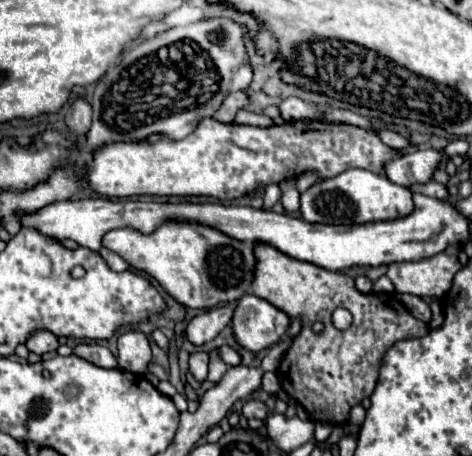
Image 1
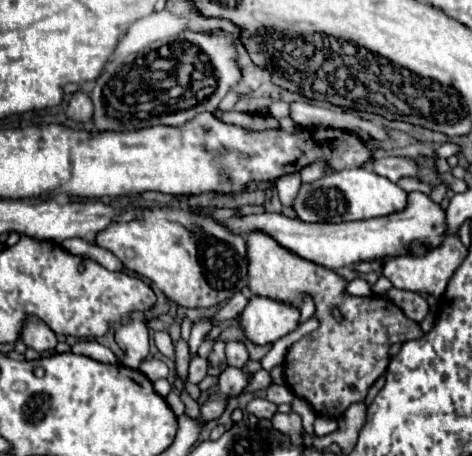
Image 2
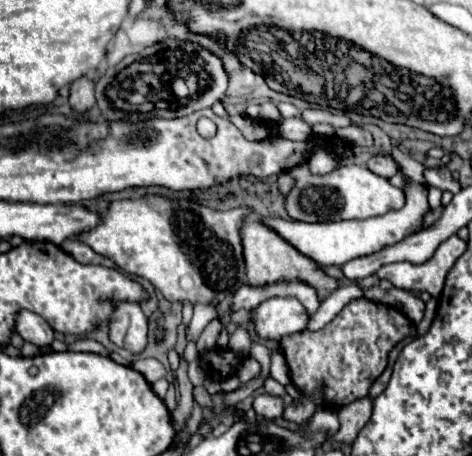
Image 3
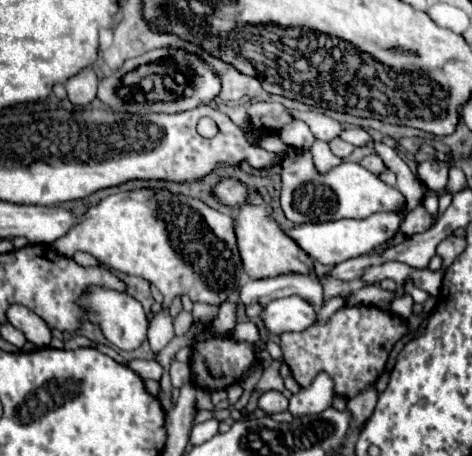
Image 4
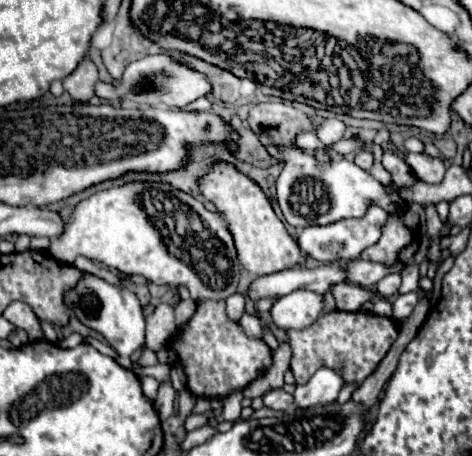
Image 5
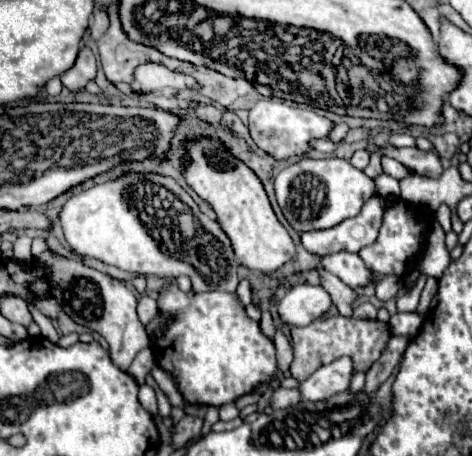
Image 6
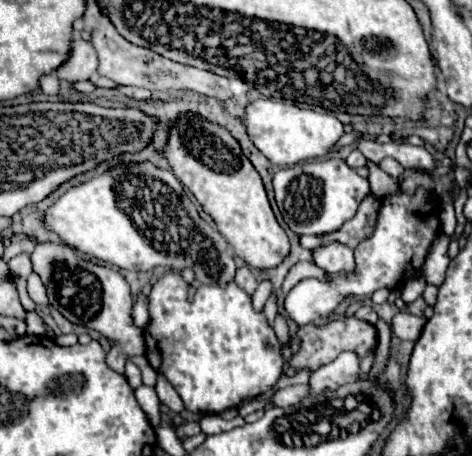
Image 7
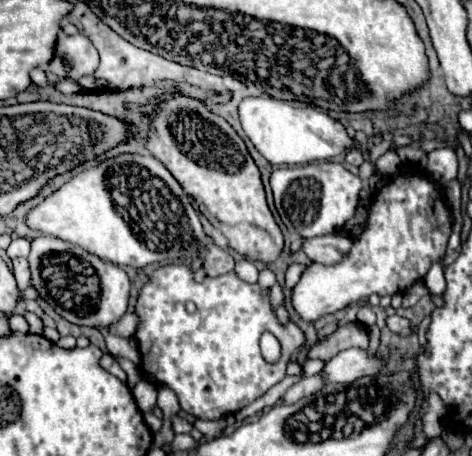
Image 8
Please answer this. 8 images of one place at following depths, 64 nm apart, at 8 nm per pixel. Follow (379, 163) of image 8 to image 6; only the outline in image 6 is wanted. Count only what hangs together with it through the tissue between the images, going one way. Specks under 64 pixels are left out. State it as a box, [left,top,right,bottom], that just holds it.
[382,158,408,178]

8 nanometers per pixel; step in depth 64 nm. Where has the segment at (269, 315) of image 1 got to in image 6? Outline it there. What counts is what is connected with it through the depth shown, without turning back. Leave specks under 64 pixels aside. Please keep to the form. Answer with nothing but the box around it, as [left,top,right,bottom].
[278,284,332,326]

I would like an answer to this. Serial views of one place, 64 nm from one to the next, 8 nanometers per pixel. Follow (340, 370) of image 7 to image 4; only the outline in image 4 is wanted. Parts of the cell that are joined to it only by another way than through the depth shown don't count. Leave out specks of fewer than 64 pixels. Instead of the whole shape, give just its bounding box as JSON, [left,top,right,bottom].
[290,372,336,416]

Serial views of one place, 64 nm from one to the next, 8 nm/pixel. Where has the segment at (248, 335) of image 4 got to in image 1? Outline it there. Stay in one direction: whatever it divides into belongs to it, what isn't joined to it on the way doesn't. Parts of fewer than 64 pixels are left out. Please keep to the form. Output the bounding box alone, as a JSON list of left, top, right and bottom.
[220,346,242,366]

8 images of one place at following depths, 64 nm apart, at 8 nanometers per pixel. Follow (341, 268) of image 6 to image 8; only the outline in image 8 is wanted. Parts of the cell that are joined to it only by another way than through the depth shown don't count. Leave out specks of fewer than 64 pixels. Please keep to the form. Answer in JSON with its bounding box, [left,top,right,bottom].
[302,232,352,264]

